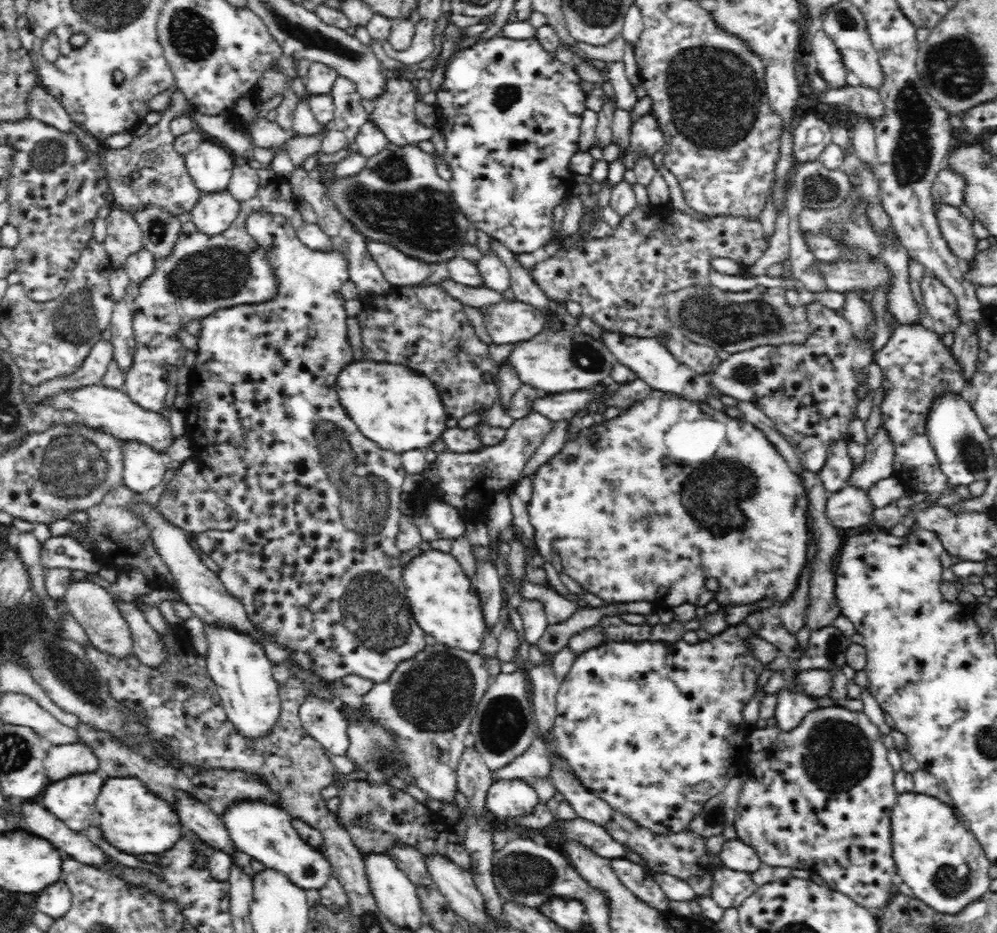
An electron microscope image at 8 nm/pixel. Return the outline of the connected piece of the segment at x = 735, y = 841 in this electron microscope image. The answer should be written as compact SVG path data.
M739 837L726 839L719 855L726 867L747 870L750 873L758 870L762 863L756 851Z

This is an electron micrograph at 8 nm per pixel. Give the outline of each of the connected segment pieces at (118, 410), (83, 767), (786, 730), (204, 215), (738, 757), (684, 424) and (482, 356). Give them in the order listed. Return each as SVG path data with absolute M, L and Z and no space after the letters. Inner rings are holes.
M90 384L81 386L73 391L66 391L54 398L52 408L65 411L68 415L76 415L92 427L100 427L102 431L108 432L124 442L136 442L137 445L148 446L156 452L166 455L168 448L172 448L176 438L172 432L170 419L162 416L162 412L148 410L133 402L123 389L106 386L104 384Z
M82 742L54 745L45 756L44 764L51 781L72 774L103 774L98 755Z
M779 687L776 695L777 707L774 717L777 727L781 730L783 736L792 736L795 728L804 720L808 713L822 707L806 693L786 691L785 688Z
M228 188L218 192L200 192L191 210L191 220L197 230L206 234L218 234L234 222L240 209L240 201L234 198Z
M748 618L738 620L738 622L728 625L724 630L709 634L708 640L697 641L690 644L684 639L677 639L676 642L662 642L659 639L641 639L632 641L628 639L615 640L608 639L598 646L588 647L588 650L582 650L574 658L572 666L568 668L564 679L561 680L560 687L556 693L556 716L552 723L545 729L538 729L532 736L530 746L520 752L520 756L512 759L512 762L490 770L488 778L492 782L496 781L524 781L529 785L537 780L546 780L551 778L554 768L566 769L568 773L572 772L576 780L580 781L584 788L590 793L596 794L598 798L604 800L616 812L624 815L632 824L652 831L661 837L670 837L671 834L678 834L689 830L692 820L698 816L704 803L718 794L728 784L730 778L739 775L740 764L746 758L750 751L747 743L747 736L752 730L750 724L742 719L742 710L744 706L758 692L758 680L764 670L764 663L756 658L751 640L759 637L758 630L751 626Z
M653 390L653 392L654 394L647 398L646 402L640 402L634 409L624 410L612 420L594 426L594 434L599 437L596 440L582 435L573 441L567 441L555 456L539 467L527 502L529 521L534 528L534 545L539 554L543 556L545 562L551 562L555 550L560 555L563 573L578 582L586 592L591 592L608 603L646 600L656 604L668 602L670 606L677 606L682 602L703 606L716 598L719 603L733 601L733 604L740 605L754 602L766 594L773 594L777 596L777 600L784 600L790 594L790 590L796 586L796 578L804 566L806 560L804 554L807 552L804 510L808 506L808 499L796 474L767 440L764 432L750 422L742 418L730 418L707 403L688 402L676 394L664 393L662 390ZM708 578L716 578L719 591L714 593L708 590L706 587Z
M443 283L427 286L391 285L384 294L370 293L360 296L362 309L355 318L361 328L363 360L387 362L412 369L432 382L440 396L441 405L447 417L461 419L468 414L478 414L480 421L485 421L492 408L499 401L501 383L499 372L501 364L490 355L488 344L485 344L474 331L472 322L466 316L466 303L456 298L443 286Z

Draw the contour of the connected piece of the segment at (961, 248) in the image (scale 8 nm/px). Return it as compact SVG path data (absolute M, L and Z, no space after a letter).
M934 198L932 208L950 250L959 258L972 258L972 254L977 252L972 221L963 215L958 206L952 206L940 198Z

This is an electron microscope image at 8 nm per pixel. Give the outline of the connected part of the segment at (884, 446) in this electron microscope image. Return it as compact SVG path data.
M878 430L865 447L866 457L862 464L853 466L844 484L844 487L852 487L860 492L867 492L874 484L891 478L894 474L894 448L882 430Z

